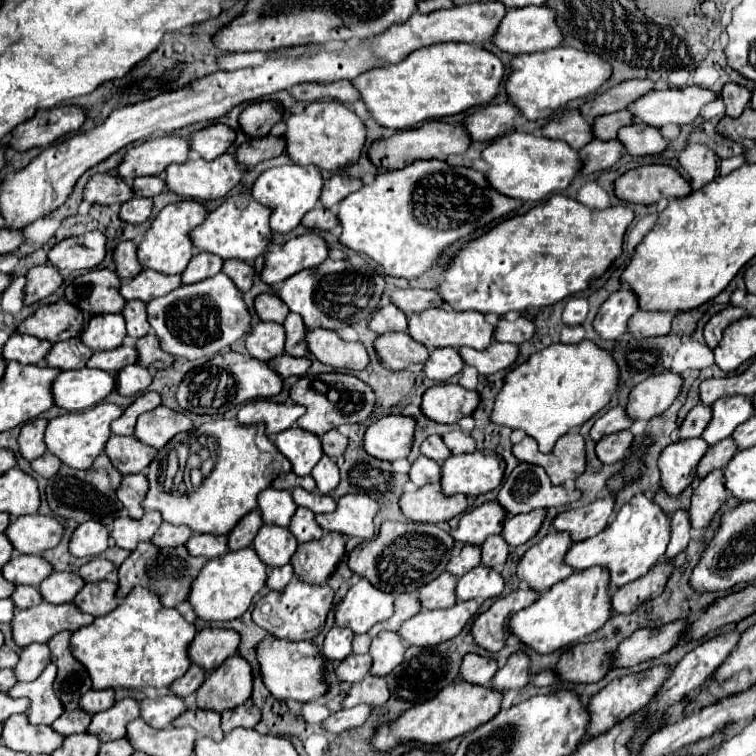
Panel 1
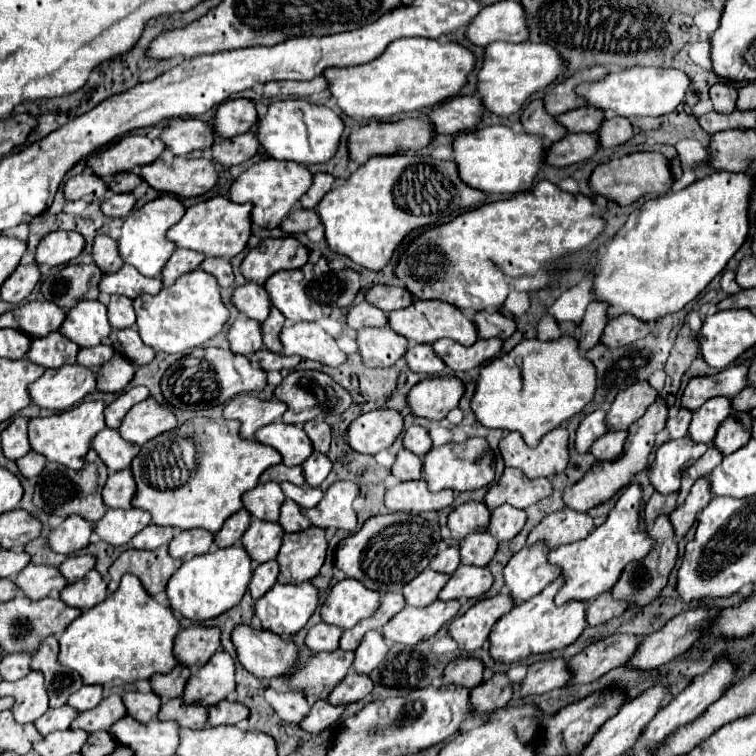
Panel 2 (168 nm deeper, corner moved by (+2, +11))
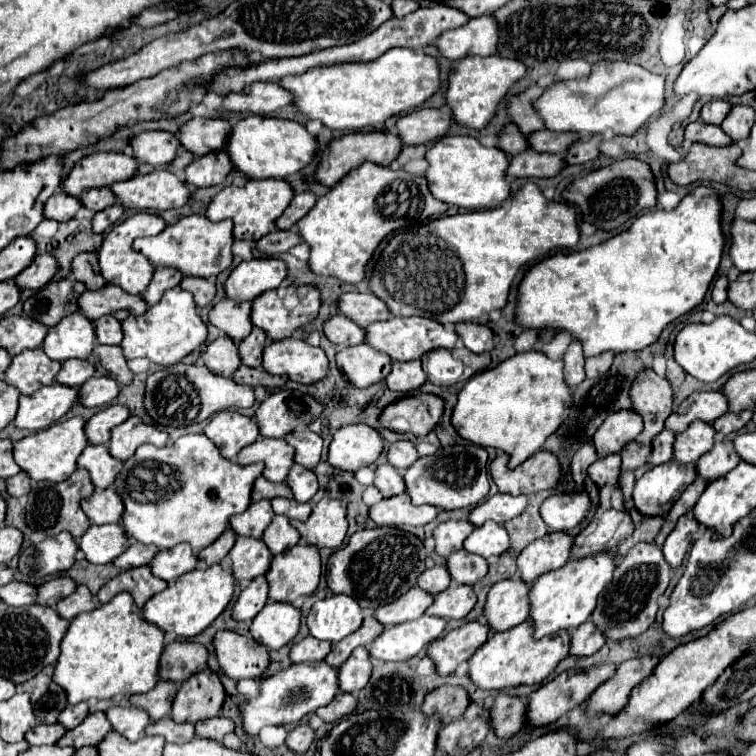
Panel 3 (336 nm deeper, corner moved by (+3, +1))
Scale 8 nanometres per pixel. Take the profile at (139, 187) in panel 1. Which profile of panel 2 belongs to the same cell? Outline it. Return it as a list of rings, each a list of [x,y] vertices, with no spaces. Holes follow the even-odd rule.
[[[119,172],[109,182],[109,188],[113,192],[133,192],[141,182],[143,180],[141,180],[141,176],[137,172]]]

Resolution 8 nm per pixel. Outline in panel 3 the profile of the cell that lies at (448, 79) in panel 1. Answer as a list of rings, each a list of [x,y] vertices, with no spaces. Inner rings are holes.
[[[392,48],[376,62],[344,62],[344,66],[318,66],[278,82],[292,96],[292,106],[308,120],[320,120],[332,130],[362,130],[390,116],[410,112],[426,102],[438,88],[438,62],[420,50]]]

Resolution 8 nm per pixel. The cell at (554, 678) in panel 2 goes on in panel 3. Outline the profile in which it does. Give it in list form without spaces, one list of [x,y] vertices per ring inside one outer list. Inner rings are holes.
[[[498,694],[490,706],[490,724],[498,738],[510,738],[524,726],[526,698]]]

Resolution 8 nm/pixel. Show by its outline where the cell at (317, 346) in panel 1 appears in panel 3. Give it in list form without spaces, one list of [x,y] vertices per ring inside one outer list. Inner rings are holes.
[[[286,338],[270,342],[264,348],[262,370],[268,374],[288,376],[292,382],[314,384],[328,374],[328,360],[322,348],[308,346],[304,340]]]

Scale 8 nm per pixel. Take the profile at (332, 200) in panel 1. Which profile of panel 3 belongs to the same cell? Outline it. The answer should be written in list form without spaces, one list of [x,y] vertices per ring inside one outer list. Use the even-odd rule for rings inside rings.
[[[302,192],[296,194],[288,206],[288,210],[284,210],[284,214],[280,218],[276,218],[276,230],[288,230],[292,228],[304,214],[308,214],[308,210],[314,206],[316,196],[312,192]]]

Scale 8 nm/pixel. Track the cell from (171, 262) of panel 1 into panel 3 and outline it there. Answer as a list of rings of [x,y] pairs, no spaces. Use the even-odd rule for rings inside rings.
[[[138,212],[134,216],[130,216],[128,220],[124,220],[122,224],[116,224],[112,226],[106,234],[104,234],[104,240],[102,240],[102,246],[98,250],[98,264],[100,264],[100,274],[102,278],[106,280],[106,284],[112,284],[112,286],[120,286],[124,288],[124,292],[128,294],[144,294],[146,286],[150,284],[152,280],[152,274],[154,274],[154,268],[152,264],[138,252],[132,250],[132,242],[134,238],[138,236],[156,236],[164,230],[166,222],[156,216],[156,214],[148,214],[148,212]]]

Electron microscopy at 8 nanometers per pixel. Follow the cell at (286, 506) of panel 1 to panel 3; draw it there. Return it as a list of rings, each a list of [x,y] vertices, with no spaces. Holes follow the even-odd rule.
[[[260,500],[260,502],[252,502],[244,514],[236,514],[228,518],[228,528],[234,530],[234,534],[238,536],[260,538],[266,526],[272,522],[272,518],[274,518],[274,512],[270,506],[270,500]]]

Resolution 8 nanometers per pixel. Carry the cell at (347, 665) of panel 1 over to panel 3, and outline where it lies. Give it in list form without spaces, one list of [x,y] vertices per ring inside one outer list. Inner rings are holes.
[[[302,662],[292,664],[272,676],[260,680],[260,692],[254,698],[246,698],[238,704],[242,716],[242,730],[246,736],[254,738],[264,726],[286,726],[300,722],[306,714],[312,714],[320,706],[328,706],[332,698],[340,692],[338,670],[326,662]]]

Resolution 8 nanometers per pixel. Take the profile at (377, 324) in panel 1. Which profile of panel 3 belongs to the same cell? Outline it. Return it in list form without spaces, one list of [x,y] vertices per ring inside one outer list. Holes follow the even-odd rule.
[[[342,314],[332,316],[324,324],[324,334],[332,344],[338,344],[338,346],[354,346],[364,342],[364,330],[356,326],[352,320],[344,318]]]

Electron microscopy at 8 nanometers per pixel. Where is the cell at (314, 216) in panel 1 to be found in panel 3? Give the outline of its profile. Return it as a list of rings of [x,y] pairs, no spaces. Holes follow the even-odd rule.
[[[274,230],[272,234],[266,234],[264,238],[260,238],[260,242],[256,242],[256,250],[264,256],[276,256],[288,252],[298,242],[300,236],[296,234],[296,230]]]

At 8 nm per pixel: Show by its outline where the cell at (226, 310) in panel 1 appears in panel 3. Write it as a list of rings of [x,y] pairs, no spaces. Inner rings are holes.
[[[180,288],[168,290],[162,296],[162,300],[148,308],[142,316],[132,316],[122,322],[124,338],[120,342],[120,348],[124,352],[124,358],[132,360],[146,356],[148,360],[160,366],[178,364],[184,356],[188,356],[194,348],[198,348],[206,340],[208,332],[196,310],[198,308],[192,300],[192,294]]]

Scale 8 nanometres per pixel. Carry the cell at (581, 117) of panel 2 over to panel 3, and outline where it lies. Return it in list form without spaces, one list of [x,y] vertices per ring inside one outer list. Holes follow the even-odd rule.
[[[538,130],[528,136],[528,144],[536,152],[548,152],[548,154],[564,154],[568,146],[574,142],[576,134],[556,134],[548,130]]]

